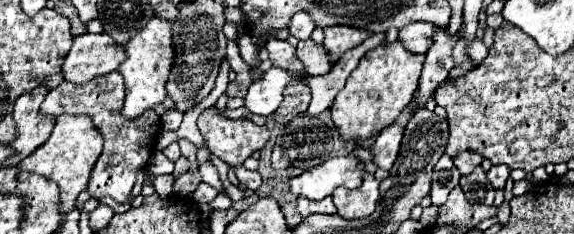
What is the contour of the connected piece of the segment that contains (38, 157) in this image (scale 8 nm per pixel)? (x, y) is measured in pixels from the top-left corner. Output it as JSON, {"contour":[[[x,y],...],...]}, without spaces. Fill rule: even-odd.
{"contour":[[[59,116],[49,140],[43,146],[39,146],[39,150],[35,150],[31,156],[23,158],[19,162],[19,168],[55,180],[61,188],[61,214],[67,214],[75,208],[77,196],[87,188],[91,170],[97,158],[101,156],[101,150],[103,136],[99,134],[89,116]]]}

